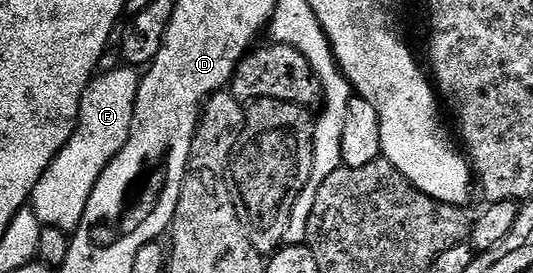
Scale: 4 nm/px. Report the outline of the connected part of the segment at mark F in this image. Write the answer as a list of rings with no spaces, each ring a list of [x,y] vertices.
[[[121,67],[111,72],[103,71],[91,80],[82,99],[78,125],[72,138],[62,147],[48,170],[44,170],[40,182],[36,182],[29,207],[33,208],[36,218],[45,227],[59,228],[71,234],[78,229],[100,174],[104,174],[112,158],[116,158],[128,142],[134,129],[134,107],[140,76],[133,67]]]

